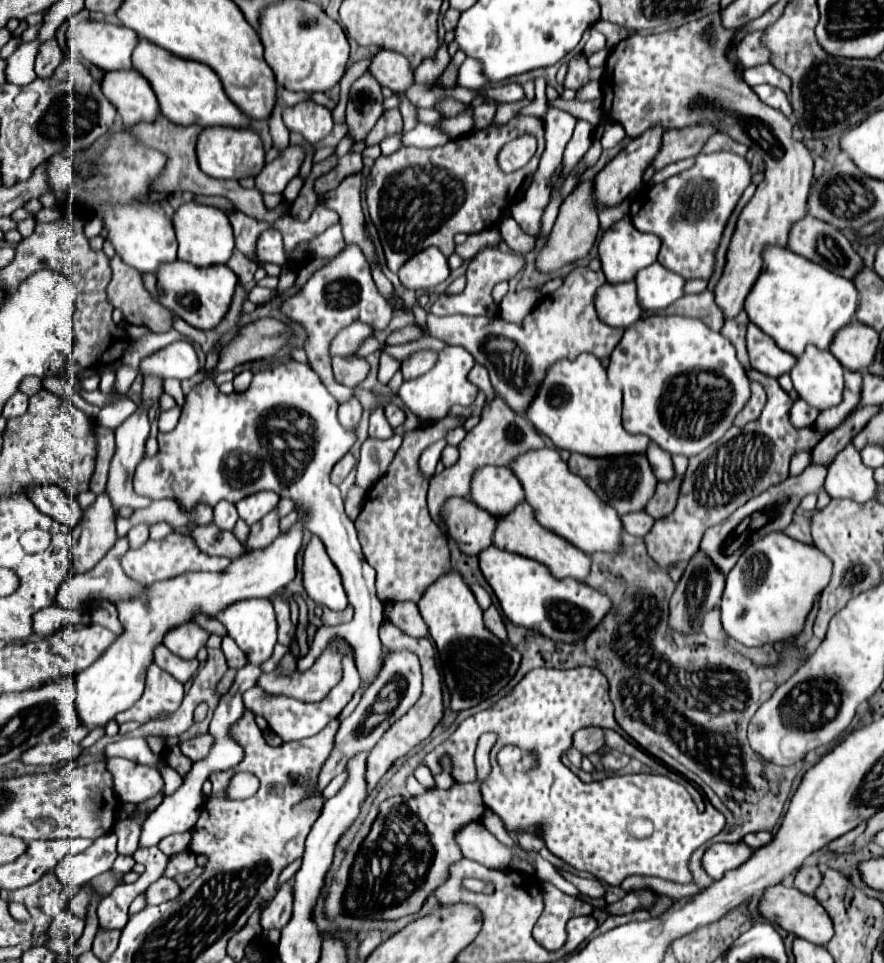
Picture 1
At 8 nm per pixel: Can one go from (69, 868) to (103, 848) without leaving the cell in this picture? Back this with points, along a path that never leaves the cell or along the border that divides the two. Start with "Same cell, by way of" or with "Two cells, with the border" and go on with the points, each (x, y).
Same cell, by way of (86, 862)

